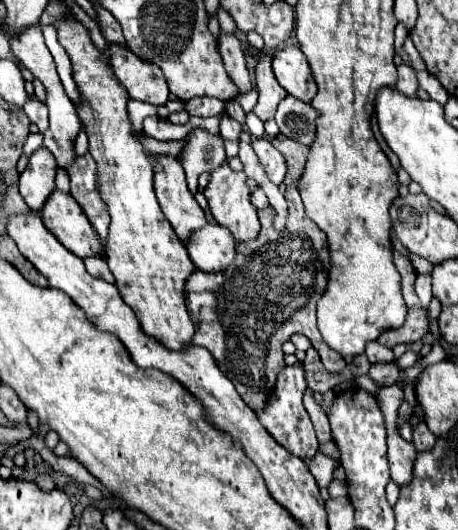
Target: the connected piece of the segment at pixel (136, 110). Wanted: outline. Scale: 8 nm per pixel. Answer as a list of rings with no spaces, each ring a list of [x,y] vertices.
[[[129,100],[129,118],[133,122],[133,128],[137,132],[141,132],[141,124],[147,116],[155,116],[157,108],[147,104],[147,102],[137,102],[137,100]]]

